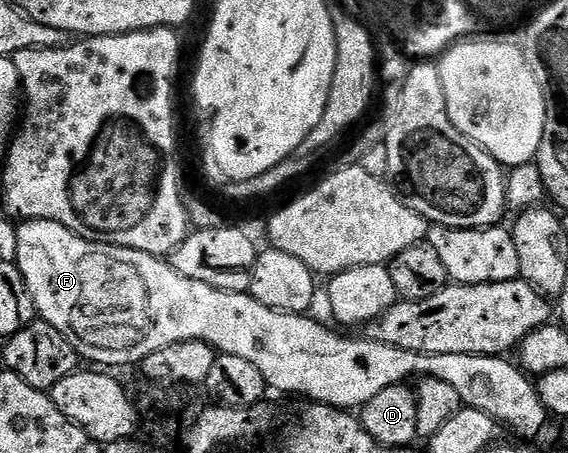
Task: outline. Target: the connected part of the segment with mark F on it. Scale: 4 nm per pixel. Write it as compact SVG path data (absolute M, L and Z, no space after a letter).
M23 220L17 225L18 233L16 234L16 246L18 254L16 263L18 269L22 271L22 277L26 283L26 289L30 292L30 297L34 303L35 313L41 319L49 322L52 326L56 326L56 330L60 330L60 334L68 336L74 343L75 348L83 357L86 356L90 360L95 360L95 365L110 366L106 364L134 364L141 365L142 360L156 350L160 350L164 346L172 346L176 342L184 342L185 340L202 340L205 344L210 344L219 353L227 352L228 354L236 354L238 358L245 358L248 362L252 362L260 374L264 374L267 385L271 389L274 388L278 392L295 392L298 396L307 396L307 401L315 404L327 404L333 408L344 408L347 410L360 410L368 402L372 402L372 398L376 398L376 394L380 394L380 390L388 390L388 386L396 386L403 382L409 381L409 376L413 378L425 378L432 376L437 380L448 382L448 386L456 389L456 394L460 394L463 405L467 408L475 408L484 414L488 414L493 420L497 420L499 425L510 428L515 428L522 436L538 436L546 428L546 419L548 413L546 407L542 405L542 400L538 396L538 390L535 381L517 363L509 364L506 358L502 356L481 356L480 354L428 354L427 352L417 352L416 350L404 350L400 346L388 346L388 342L376 342L375 340L367 340L365 335L358 336L341 336L338 332L333 332L326 324L317 324L313 320L313 315L299 314L297 312L281 312L275 308L264 306L264 302L260 302L255 296L251 296L249 292L229 292L228 290L220 290L208 286L204 282L196 282L192 278L184 278L184 274L180 274L161 256L153 256L147 252L140 250L132 250L125 248L119 244L107 244L105 240L91 238L85 234L79 234L72 231L70 228L65 228L60 222L55 220Z

